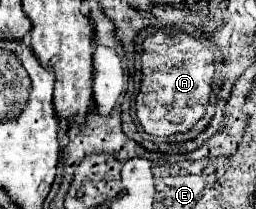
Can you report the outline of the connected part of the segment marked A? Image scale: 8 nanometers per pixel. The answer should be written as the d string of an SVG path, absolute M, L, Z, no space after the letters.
M154 31L142 41L142 83L136 95L136 117L154 137L190 131L204 115L214 85L214 53L184 31Z

